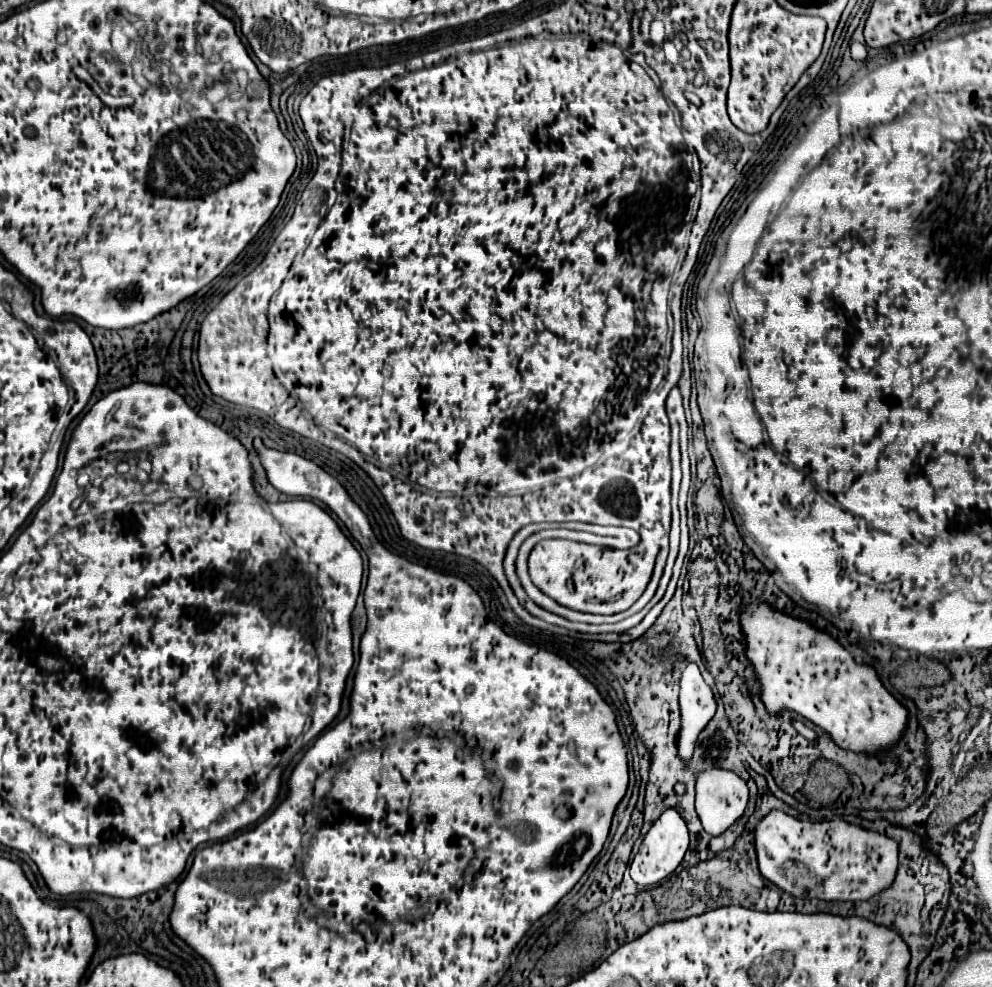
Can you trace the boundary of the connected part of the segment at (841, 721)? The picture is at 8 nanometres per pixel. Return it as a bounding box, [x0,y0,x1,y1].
[742,603,908,753]

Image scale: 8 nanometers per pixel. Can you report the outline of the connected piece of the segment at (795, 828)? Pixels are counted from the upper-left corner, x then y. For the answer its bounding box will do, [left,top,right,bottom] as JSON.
[756,811,898,901]

